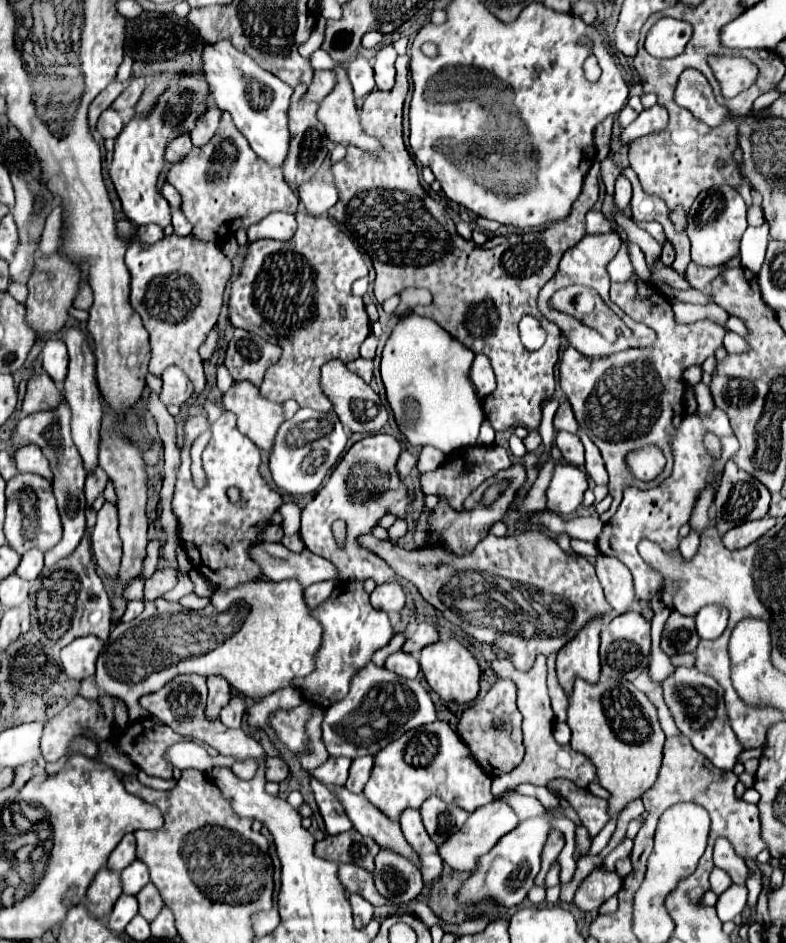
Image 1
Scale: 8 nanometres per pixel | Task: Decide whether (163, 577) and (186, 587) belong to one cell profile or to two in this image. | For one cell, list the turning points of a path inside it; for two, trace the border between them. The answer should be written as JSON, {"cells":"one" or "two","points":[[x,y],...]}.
{"cells":"two","points":[[163,597],[163,595],[166,594],[166,592],[173,590],[173,587],[175,587],[175,585],[178,583],[180,572]]}

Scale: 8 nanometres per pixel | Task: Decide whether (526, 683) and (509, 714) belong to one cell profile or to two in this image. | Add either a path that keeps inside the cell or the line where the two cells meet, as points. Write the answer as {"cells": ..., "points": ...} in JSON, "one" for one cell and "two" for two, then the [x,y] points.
{"cells":"two","points":[[514,769],[522,763],[525,756],[523,730],[521,727],[523,716],[517,705],[516,685],[511,683],[511,680],[496,679]]}

